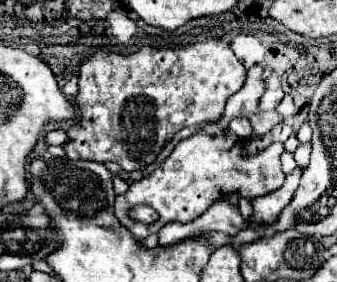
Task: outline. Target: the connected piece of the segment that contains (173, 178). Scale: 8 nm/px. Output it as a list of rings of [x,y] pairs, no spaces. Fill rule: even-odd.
[[[225,130],[217,136],[193,134],[185,140],[181,140],[159,168],[155,168],[143,180],[133,182],[125,194],[119,194],[115,198],[117,220],[123,226],[127,226],[135,238],[141,240],[141,238],[153,234],[155,230],[159,232],[159,226],[165,226],[167,222],[195,220],[215,200],[219,200],[231,192],[239,192],[243,198],[251,200],[251,198],[277,190],[285,178],[285,174],[281,170],[281,160],[279,160],[279,156],[283,152],[283,144],[271,144],[257,156],[245,156],[241,146],[243,146],[243,140],[229,130]],[[137,204],[151,206],[159,214],[159,220],[153,226],[133,220],[129,216],[129,210],[135,208]]]

